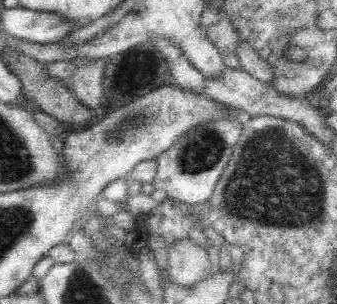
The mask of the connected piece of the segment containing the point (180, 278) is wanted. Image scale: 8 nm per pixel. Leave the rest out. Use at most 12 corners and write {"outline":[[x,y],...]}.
{"outline":[[192,239],[168,251],[169,278],[195,286],[211,275],[206,249]]}

